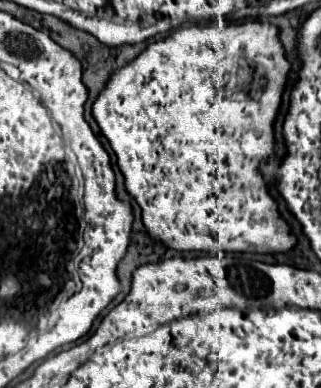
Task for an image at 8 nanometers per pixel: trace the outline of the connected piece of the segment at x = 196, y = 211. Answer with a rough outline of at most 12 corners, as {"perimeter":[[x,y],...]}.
{"perimeter":[[272,24],[180,28],[92,114],[154,238],[296,244]]}

